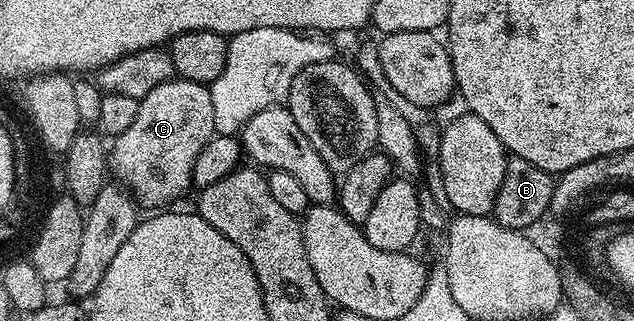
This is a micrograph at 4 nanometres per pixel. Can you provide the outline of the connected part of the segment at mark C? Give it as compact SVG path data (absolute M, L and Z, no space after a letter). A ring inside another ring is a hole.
M176 76L169 78L159 88L151 88L145 98L139 101L139 113L135 115L135 121L127 132L116 135L112 139L111 149L107 154L107 166L110 171L118 174L120 181L127 184L134 199L142 207L157 206L153 208L165 208L168 202L184 196L193 186L193 169L195 160L199 160L199 152L215 136L213 125L215 124L215 112L211 109L211 92L208 86L192 82L186 78Z

